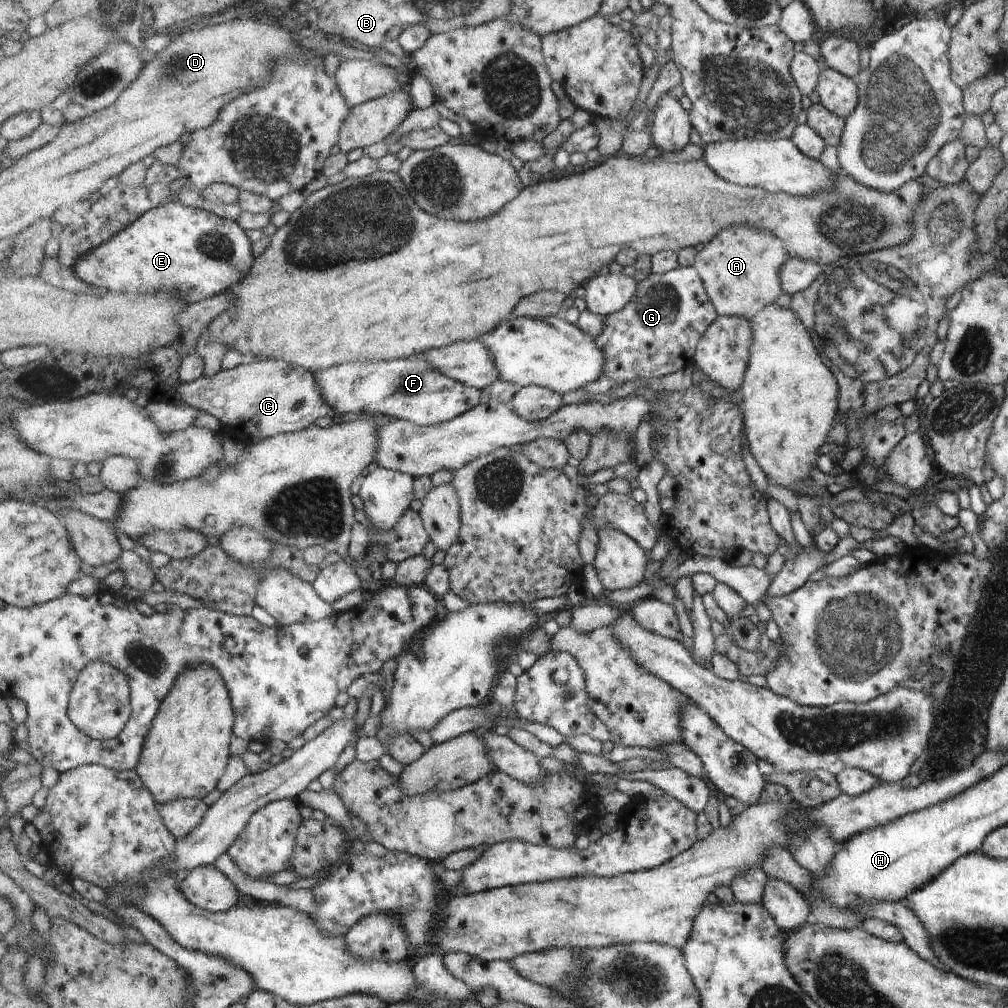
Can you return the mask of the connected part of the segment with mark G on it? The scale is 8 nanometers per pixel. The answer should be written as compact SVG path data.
M680 266L664 275L651 272L647 278L638 283L638 293L633 296L633 300L628 306L602 318L605 328L596 338L597 346L603 350L605 358L608 360L605 374L601 378L607 377L617 384L633 383L634 380L641 378L661 377L681 368L693 367L692 359L695 358L696 344L718 317L712 301L704 291L703 281L693 267Z

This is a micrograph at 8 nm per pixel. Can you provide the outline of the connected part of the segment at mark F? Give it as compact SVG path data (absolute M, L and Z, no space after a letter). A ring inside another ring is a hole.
M425 358L343 363L315 373L325 402L339 414L382 414L429 426L449 422L481 404L481 389L433 370Z

